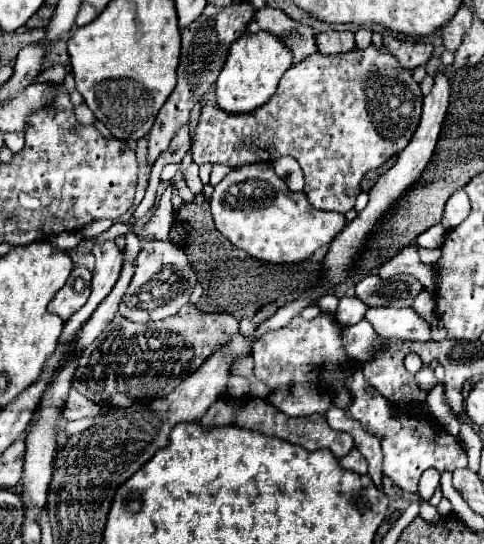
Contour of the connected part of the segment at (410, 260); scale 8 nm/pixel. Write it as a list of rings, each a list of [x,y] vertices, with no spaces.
[[[411,245],[411,247],[403,247],[401,253],[397,257],[393,257],[389,263],[389,269],[379,269],[379,277],[383,279],[389,279],[391,275],[397,275],[397,273],[409,273],[413,277],[417,277],[425,289],[429,289],[431,293],[435,291],[435,283],[433,283],[433,269],[431,267],[425,267],[421,261],[419,261],[419,253],[417,253],[417,247]]]

